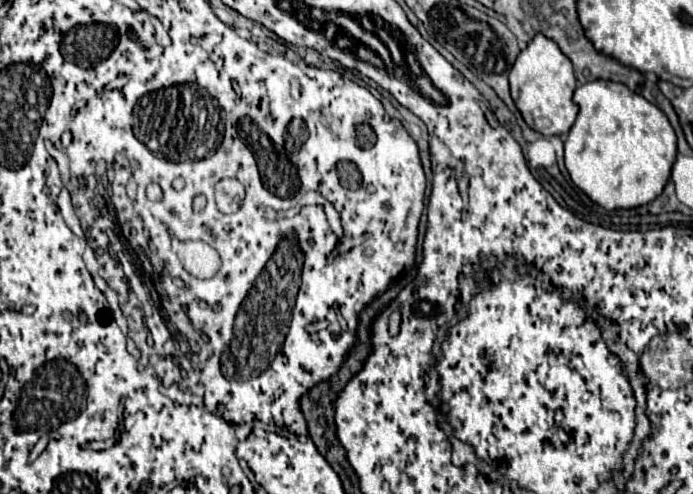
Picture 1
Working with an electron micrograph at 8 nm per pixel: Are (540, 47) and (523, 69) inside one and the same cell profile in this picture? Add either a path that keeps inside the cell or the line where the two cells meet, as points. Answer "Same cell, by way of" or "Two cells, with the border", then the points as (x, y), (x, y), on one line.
Same cell, by way of (533, 57)

